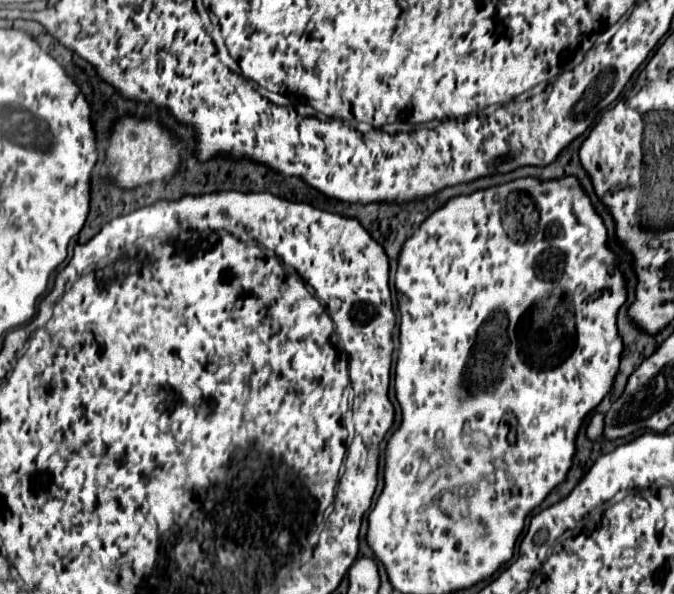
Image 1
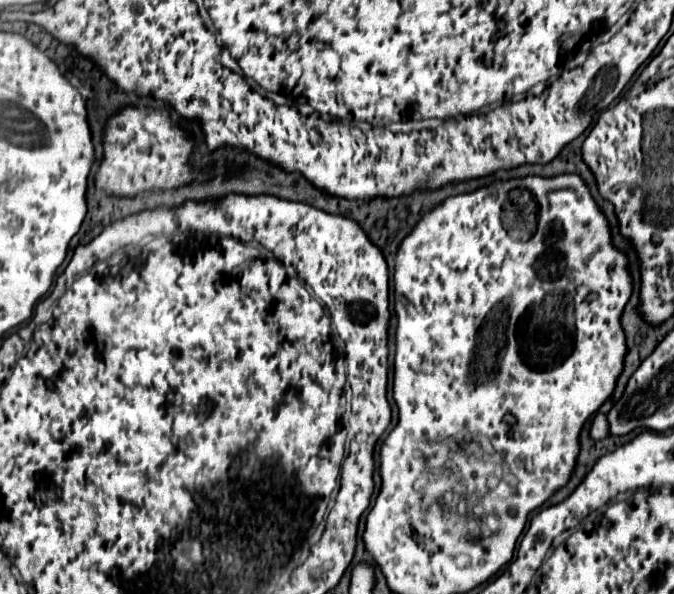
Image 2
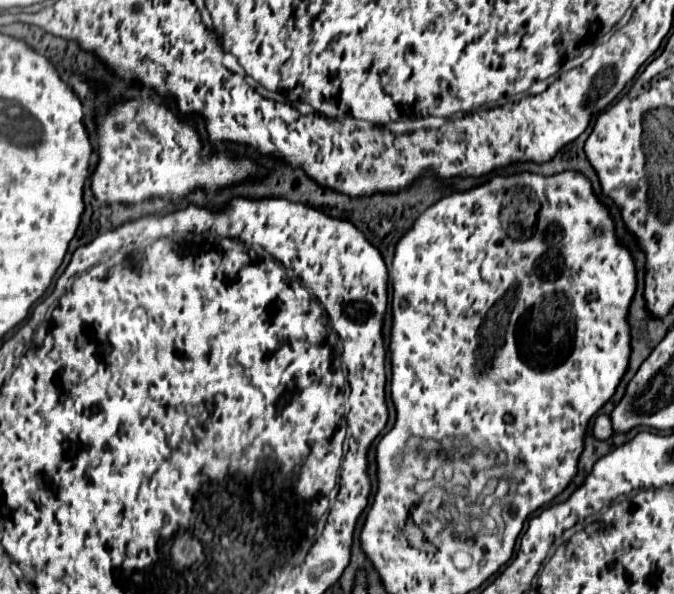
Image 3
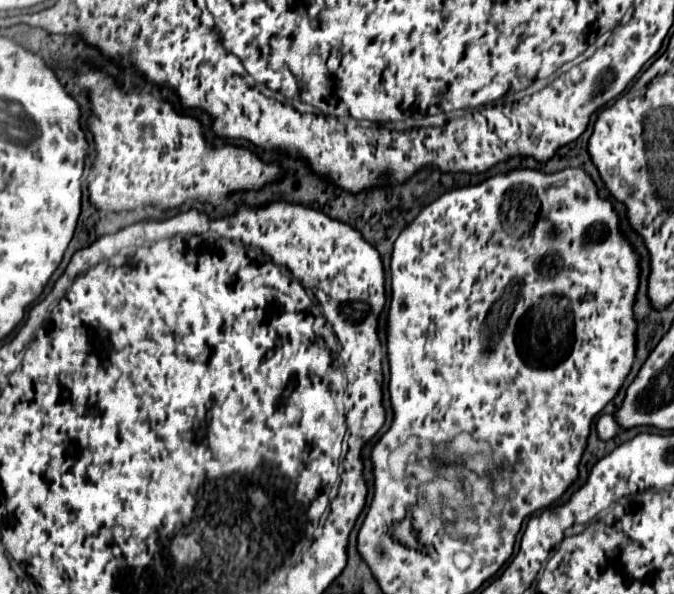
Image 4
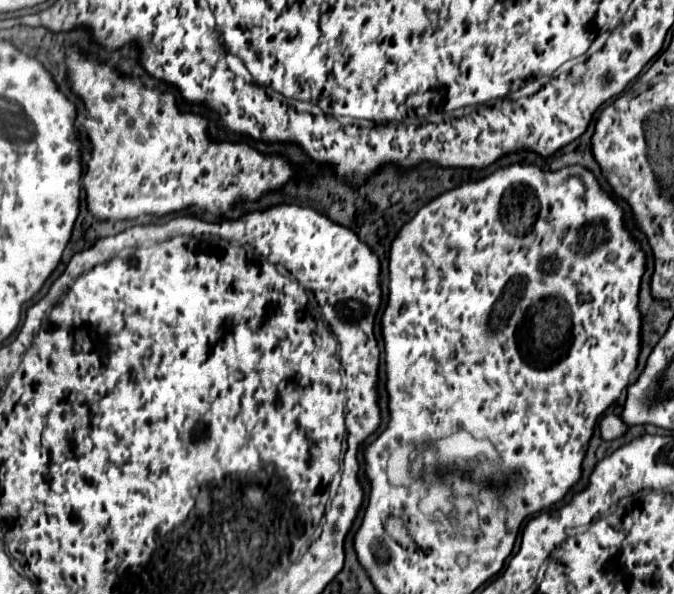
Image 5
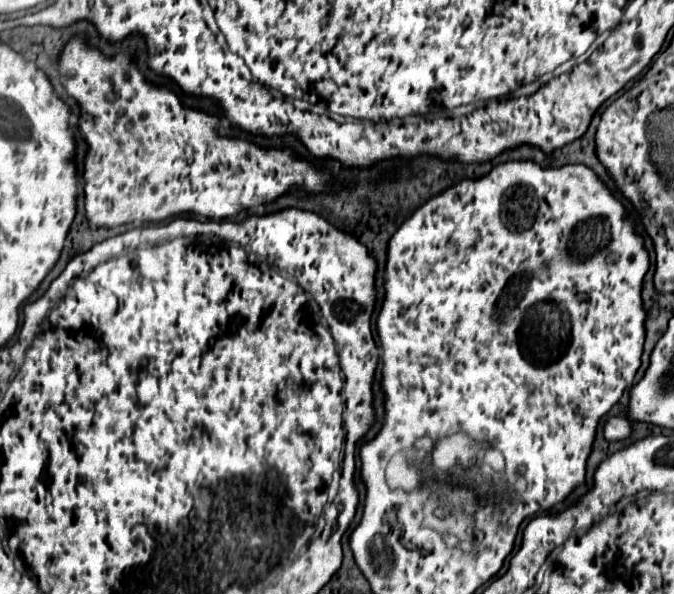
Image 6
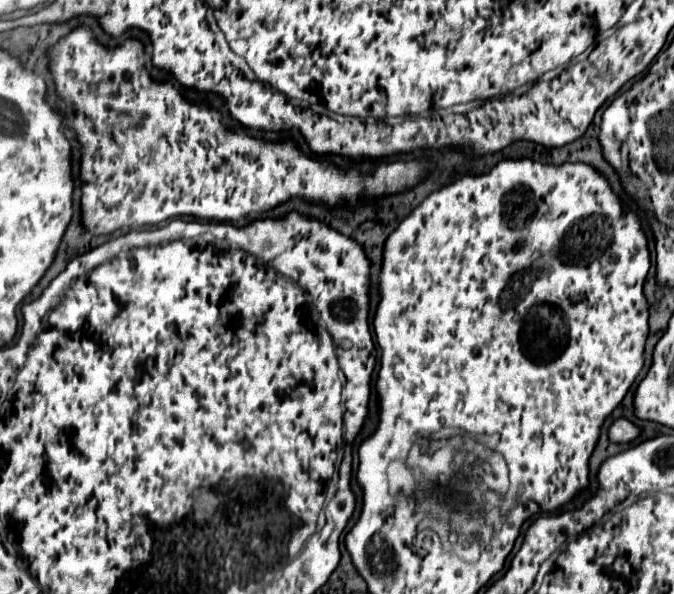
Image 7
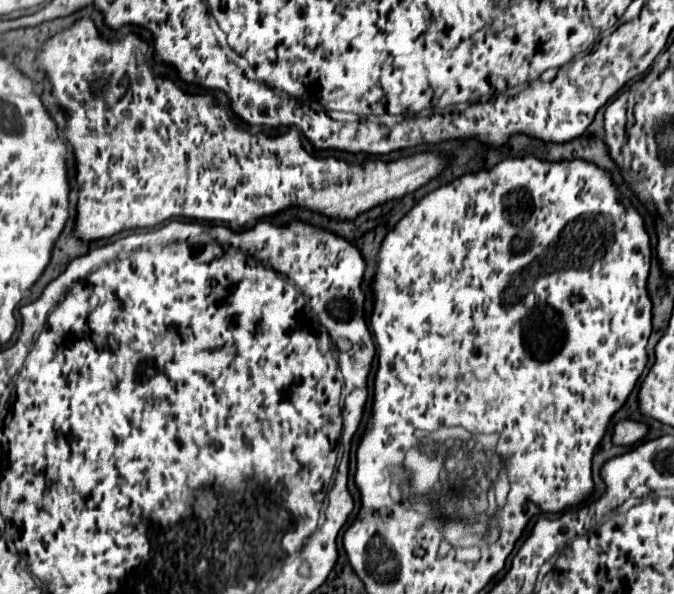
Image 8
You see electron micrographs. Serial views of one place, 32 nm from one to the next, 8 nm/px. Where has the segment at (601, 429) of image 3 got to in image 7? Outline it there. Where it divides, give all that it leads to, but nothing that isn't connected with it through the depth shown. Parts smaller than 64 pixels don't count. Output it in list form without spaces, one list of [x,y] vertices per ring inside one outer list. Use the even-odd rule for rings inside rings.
[[[618,418],[608,426],[610,442],[630,442],[640,434],[640,430],[626,418]]]

